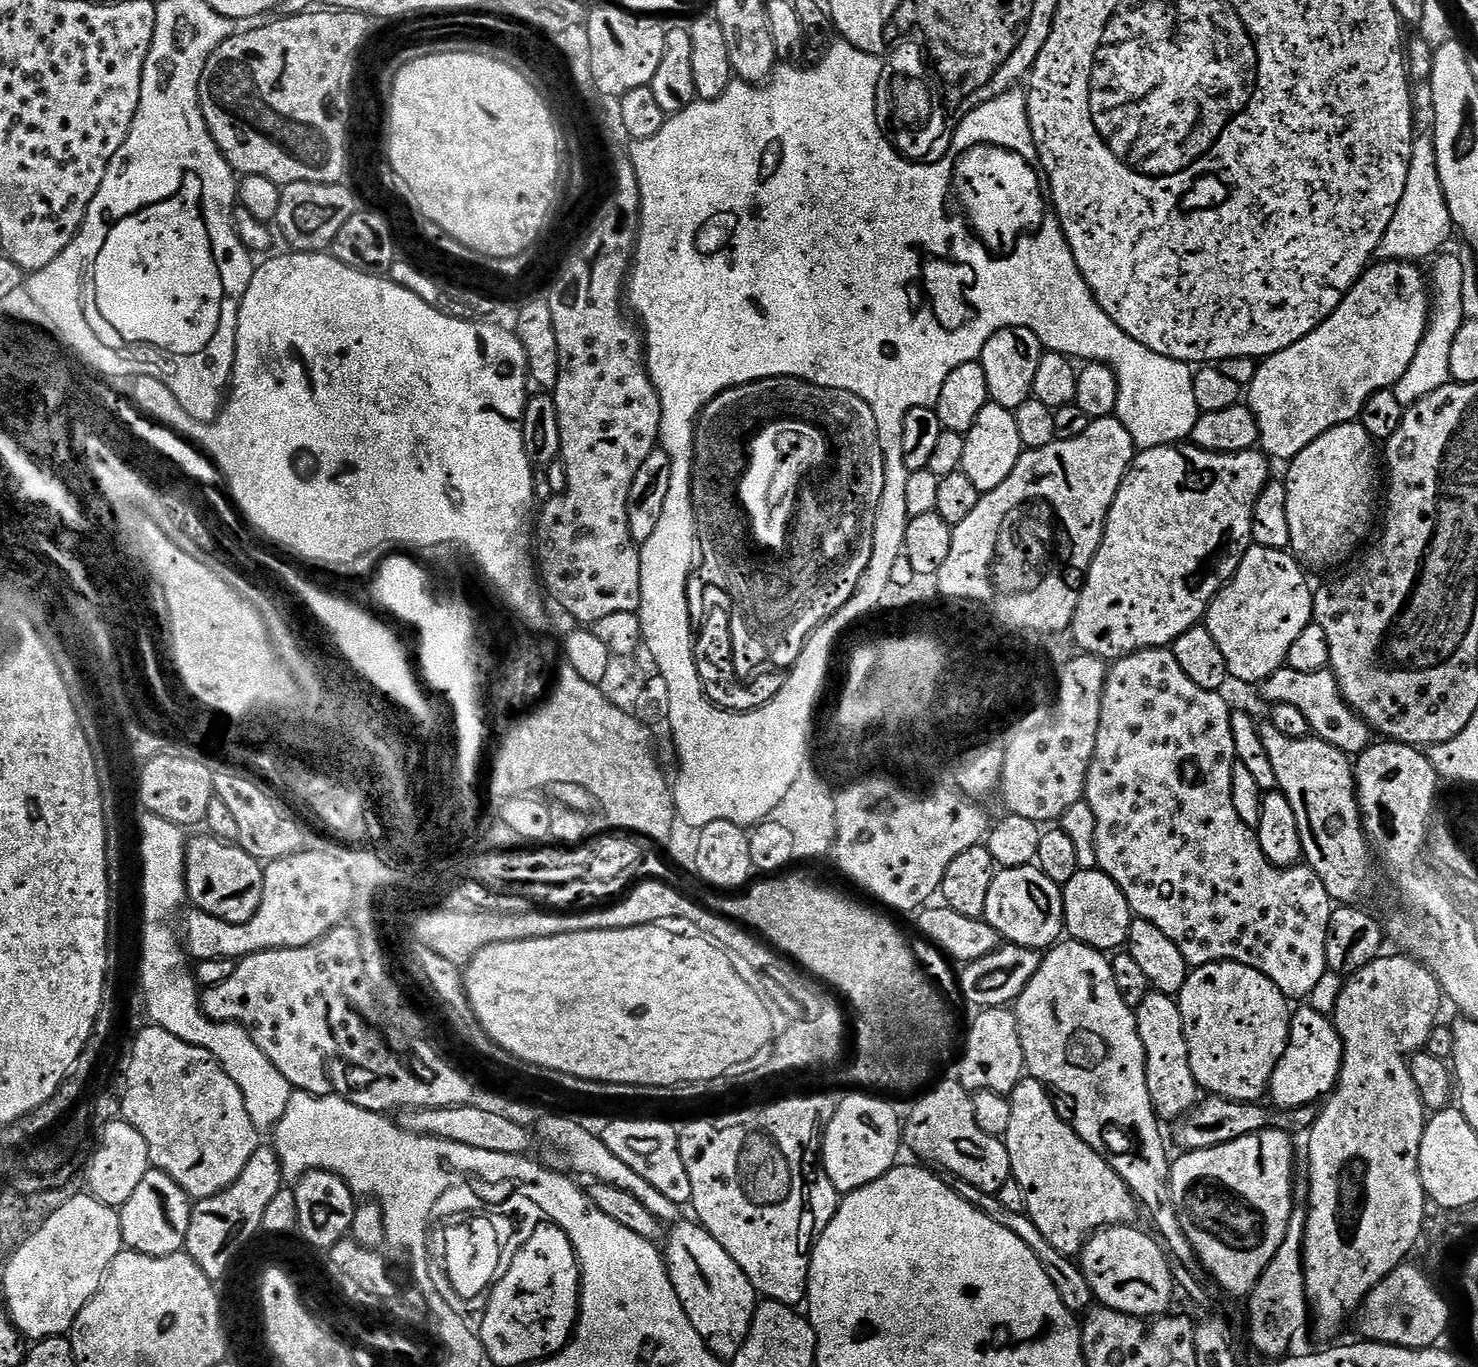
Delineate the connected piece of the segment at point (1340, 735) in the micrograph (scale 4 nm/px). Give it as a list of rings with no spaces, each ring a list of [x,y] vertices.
[[[1287,666],[1279,668],[1270,678],[1263,681],[1264,696],[1269,705],[1289,704],[1295,706],[1306,722],[1310,722],[1312,732],[1330,746],[1345,754],[1359,754],[1364,752],[1369,744],[1373,743],[1374,733],[1366,721],[1358,715],[1344,700],[1335,674],[1330,670],[1302,674],[1302,670],[1294,670]]]

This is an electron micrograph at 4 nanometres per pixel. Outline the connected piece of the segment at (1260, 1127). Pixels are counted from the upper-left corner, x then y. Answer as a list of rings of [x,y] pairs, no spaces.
[[[1205,1095],[1191,1112],[1181,1116],[1176,1128],[1176,1144],[1184,1152],[1197,1152],[1214,1146],[1222,1146],[1226,1142],[1234,1142],[1243,1136],[1262,1132],[1265,1128],[1276,1127],[1279,1132],[1289,1134],[1307,1133],[1314,1126],[1318,1115],[1316,1104],[1307,1104],[1297,1108],[1281,1108],[1273,1110],[1263,1108],[1260,1102],[1244,1104],[1241,1100],[1227,1100],[1221,1096]]]

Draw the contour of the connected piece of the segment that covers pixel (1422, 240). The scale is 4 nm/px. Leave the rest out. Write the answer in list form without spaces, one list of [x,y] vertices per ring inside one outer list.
[[[1417,135],[1412,142],[1412,157],[1406,174],[1406,190],[1402,194],[1402,202],[1398,202],[1398,210],[1394,210],[1394,218],[1390,218],[1386,234],[1382,234],[1382,242],[1376,248],[1375,259],[1380,262],[1421,262],[1420,260],[1424,259],[1427,261],[1443,249],[1440,247],[1451,236],[1454,236],[1454,229],[1450,210],[1446,206],[1446,194],[1442,194],[1442,178],[1438,178],[1436,147],[1431,135]]]

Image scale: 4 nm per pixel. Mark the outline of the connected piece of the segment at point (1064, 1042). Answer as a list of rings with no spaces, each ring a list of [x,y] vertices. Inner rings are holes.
[[[1071,938],[1057,943],[1043,953],[1038,974],[1030,978],[1026,990],[1022,990],[1022,994],[1014,1001],[1014,1011],[1018,1034],[1022,1038],[1024,1067],[1031,1079],[1042,1081],[1049,1089],[1057,1088],[1062,1095],[1072,1099],[1072,1104],[1076,1107],[1076,1133],[1094,1151],[1105,1151],[1104,1131],[1111,1124],[1116,1128],[1125,1128],[1132,1135],[1136,1152],[1124,1152],[1121,1156],[1109,1155],[1108,1164],[1124,1179],[1143,1209],[1145,1206],[1148,1210],[1156,1226],[1155,1233],[1162,1239],[1167,1251],[1178,1258],[1182,1266],[1199,1273],[1202,1265],[1184,1233],[1180,1215],[1174,1206],[1170,1155],[1168,1156],[1168,1148],[1164,1145],[1164,1136],[1160,1133],[1161,1121],[1157,1117],[1155,1106],[1150,1102],[1150,1090],[1146,1086],[1146,1054],[1142,1038],[1138,1038],[1136,1014],[1122,998],[1122,994],[1118,994],[1109,957],[1096,948],[1080,944]]]

